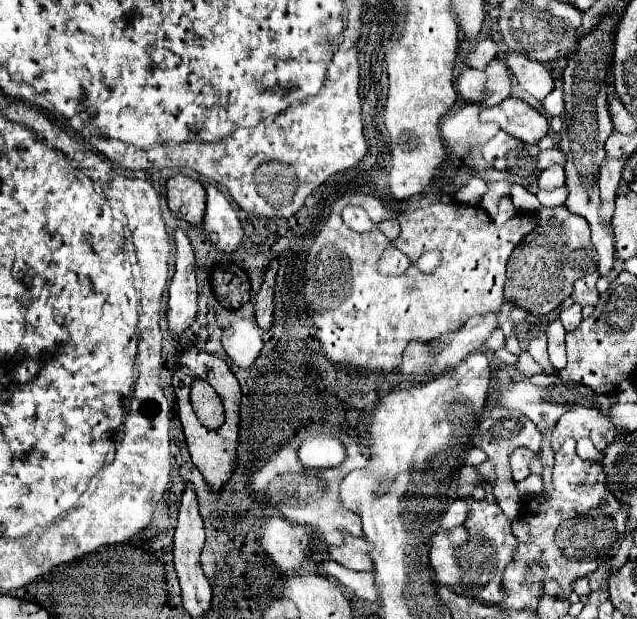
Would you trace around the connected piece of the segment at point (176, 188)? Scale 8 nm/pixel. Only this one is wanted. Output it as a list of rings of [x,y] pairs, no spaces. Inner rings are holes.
[[[175,174],[167,180],[167,202],[171,212],[179,212],[183,220],[191,224],[201,224],[205,214],[205,188],[201,182]]]

